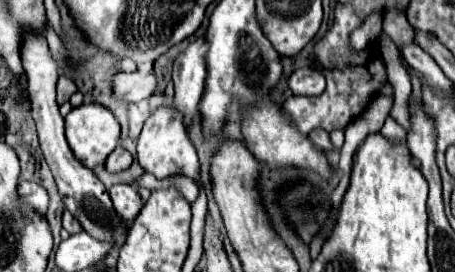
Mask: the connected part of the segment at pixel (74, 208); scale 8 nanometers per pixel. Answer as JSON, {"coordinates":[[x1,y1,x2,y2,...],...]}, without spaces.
{"coordinates":[[28,31,22,37,22,53,20,55,22,55,22,63,24,63,22,67,26,71,28,93,30,93,30,103,32,103,32,117,36,121,40,147,42,147,44,159,56,179,58,191,64,197,64,205,80,221,80,225,86,233,90,233,92,237,102,239,102,241,112,241,114,243,112,255,116,255,118,249,122,247,122,243,126,241,126,227,122,225,120,215,114,211,112,201,110,201,108,191,102,185,102,181,88,167,84,167,68,147,68,141,64,137,64,119,60,117,58,103,56,103,58,63,52,57,52,51,50,51,44,35,38,31,32,31,32,33]]}

